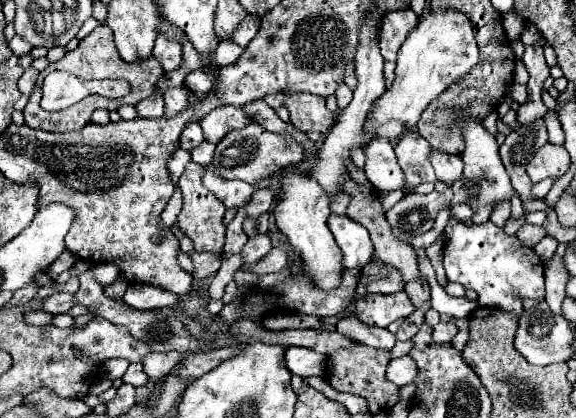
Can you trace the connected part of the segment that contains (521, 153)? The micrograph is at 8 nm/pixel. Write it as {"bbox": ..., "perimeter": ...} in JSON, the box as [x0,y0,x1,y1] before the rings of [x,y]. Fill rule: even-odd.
{"bbox":[499,119,547,203],"perimeter":[[[537,119],[537,123],[529,123],[529,127],[519,127],[519,131],[515,129],[505,139],[505,145],[499,147],[501,161],[511,177],[511,185],[523,203],[537,199],[531,191],[533,183],[531,183],[529,175],[525,173],[525,165],[543,147],[545,141],[547,141],[545,121]]]}

